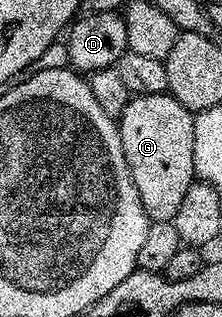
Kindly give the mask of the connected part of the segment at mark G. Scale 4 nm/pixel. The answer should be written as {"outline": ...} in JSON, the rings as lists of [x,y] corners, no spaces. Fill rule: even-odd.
{"outline":[[[144,93],[132,96],[128,101],[125,111],[117,119],[119,134],[121,135],[121,147],[125,151],[125,163],[129,167],[129,175],[137,187],[137,195],[141,195],[141,207],[145,207],[145,215],[148,222],[170,221],[174,222],[177,210],[181,208],[181,202],[185,200],[185,191],[197,179],[195,172],[195,118],[192,113],[170,93]]]}

